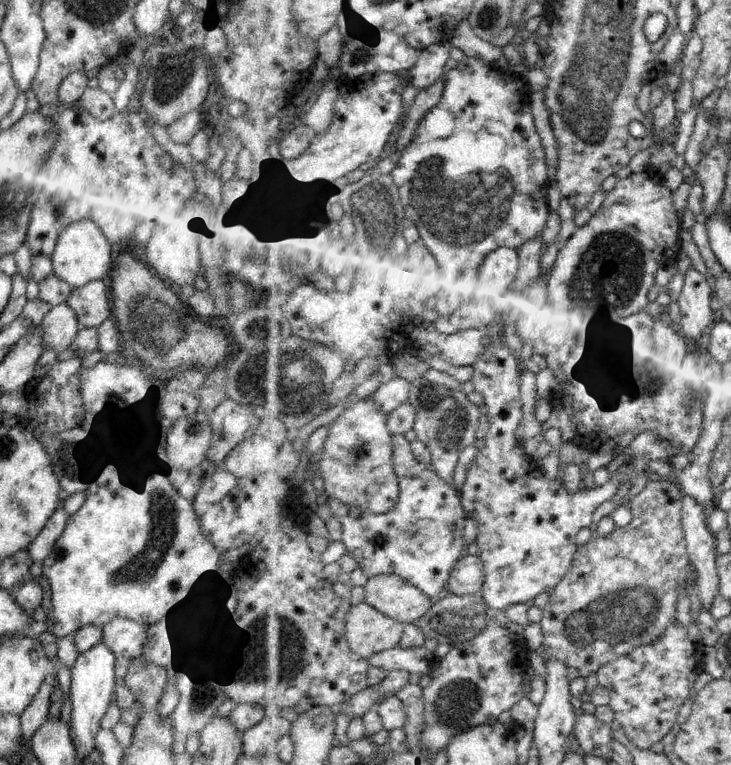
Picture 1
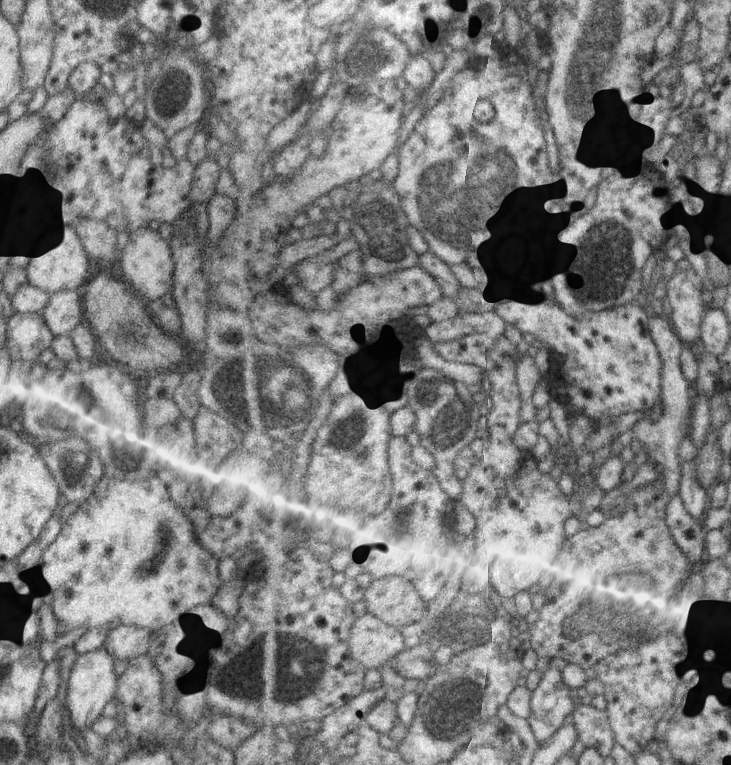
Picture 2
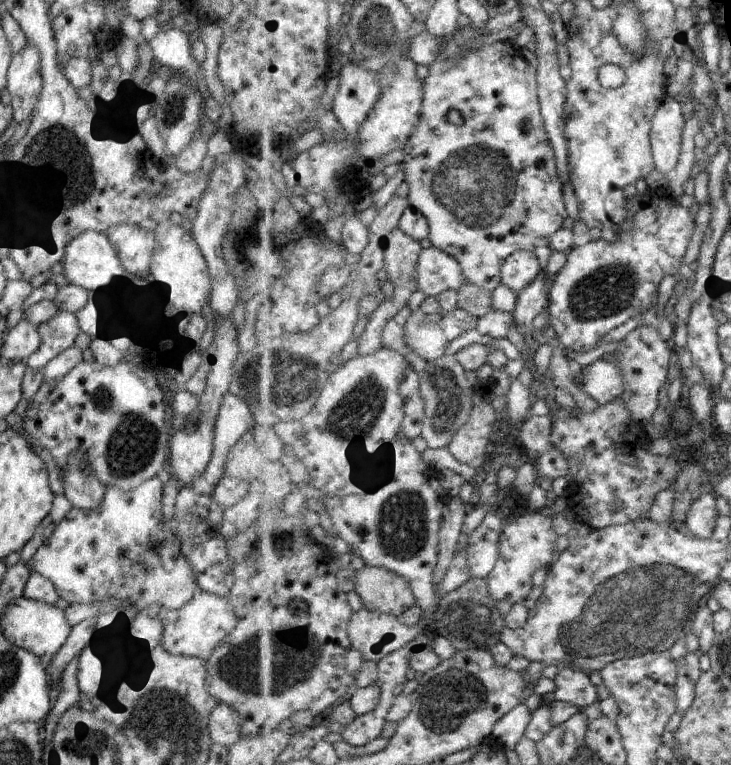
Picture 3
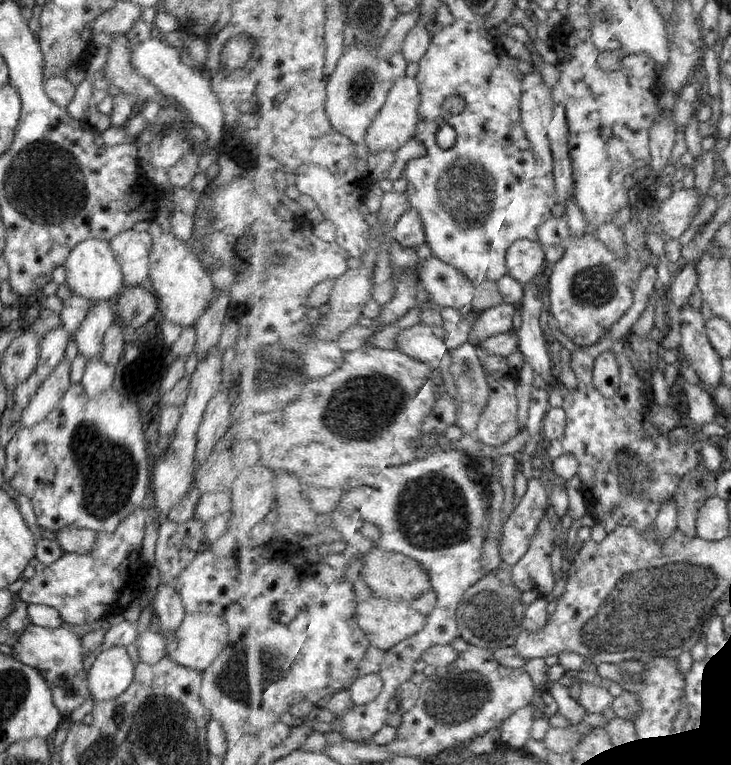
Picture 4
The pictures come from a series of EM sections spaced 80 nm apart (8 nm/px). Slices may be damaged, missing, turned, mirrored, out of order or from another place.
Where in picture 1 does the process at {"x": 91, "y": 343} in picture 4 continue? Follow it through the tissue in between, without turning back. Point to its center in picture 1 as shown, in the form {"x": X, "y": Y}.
{"x": 90, "y": 303}

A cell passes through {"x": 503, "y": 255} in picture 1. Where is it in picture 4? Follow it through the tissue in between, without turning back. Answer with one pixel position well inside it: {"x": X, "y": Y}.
{"x": 525, "y": 262}

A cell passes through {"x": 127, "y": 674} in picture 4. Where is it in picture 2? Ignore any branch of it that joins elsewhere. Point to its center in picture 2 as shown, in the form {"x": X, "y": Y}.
{"x": 92, "y": 682}

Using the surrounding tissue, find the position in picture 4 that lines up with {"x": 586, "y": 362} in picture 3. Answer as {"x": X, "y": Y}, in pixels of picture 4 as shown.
{"x": 589, "y": 355}

